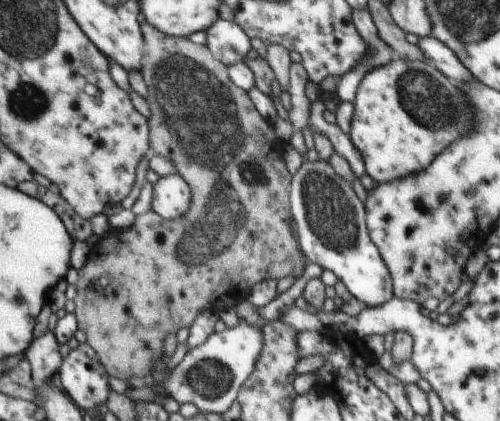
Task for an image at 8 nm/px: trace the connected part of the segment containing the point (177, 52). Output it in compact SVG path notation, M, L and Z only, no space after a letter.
M142 20L140 30L144 36L144 59L142 62L141 75L148 90L146 102L150 108L150 154L156 154L172 160L172 166L176 166L177 174L184 178L190 186L190 206L184 216L177 220L162 219L156 212L149 211L145 214L135 216L133 227L124 231L110 230L101 238L99 243L90 249L86 264L78 270L77 294L73 299L76 308L78 329L86 333L89 346L96 352L96 356L104 366L108 376L119 380L130 380L130 378L145 377L154 370L154 360L163 354L164 338L170 332L177 333L181 328L188 328L202 310L215 311L219 315L229 307L237 307L242 300L247 300L249 292L260 282L268 282L268 279L279 280L292 275L294 278L302 276L307 265L307 258L302 254L295 234L291 230L292 218L290 214L289 189L292 176L286 169L282 158L286 143L278 139L275 134L274 125L270 120L263 118L256 110L250 96L232 83L228 76L228 67L222 62L214 59L207 46L194 44L189 37L166 36L152 28Z

